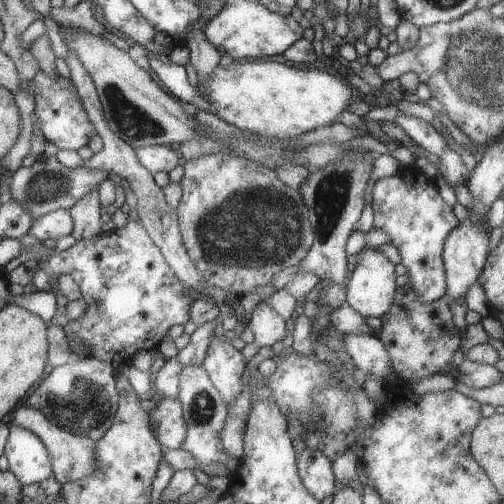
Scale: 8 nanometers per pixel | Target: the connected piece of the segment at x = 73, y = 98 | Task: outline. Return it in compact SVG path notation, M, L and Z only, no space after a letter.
M39 68L36 73L35 82L37 93L35 94L35 115L39 120L44 136L57 146L60 150L77 150L88 145L90 138L96 135L94 125L89 121L88 113L78 100L76 90L70 87L68 80L60 74L56 80L52 80Z

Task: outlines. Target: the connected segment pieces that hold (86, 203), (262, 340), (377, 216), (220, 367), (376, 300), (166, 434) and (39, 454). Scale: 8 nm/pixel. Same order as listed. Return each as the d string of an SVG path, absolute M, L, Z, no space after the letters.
M92 189L80 200L77 200L77 203L70 207L69 211L75 224L72 235L77 241L90 240L101 233L102 205L98 189Z
M260 302L249 315L248 326L255 334L256 346L273 346L279 349L280 341L286 337L286 319L269 304Z
M415 165L402 167L394 176L375 182L371 203L374 228L382 228L399 250L408 280L421 301L434 302L442 298L447 293L443 248L448 233L460 222L452 211L453 206L440 196L434 180Z
M215 333L211 337L203 367L210 380L222 395L227 408L236 400L243 389L243 372L248 360L230 343L221 342Z
M378 247L362 248L356 255L357 265L354 272L347 280L347 299L345 300L356 312L364 318L378 316L381 318L390 310L395 299L396 272L393 264Z
M163 397L161 402L147 413L150 415L151 428L159 443L169 449L180 449L187 435L180 399Z
M9 422L9 437L5 446L5 456L9 460L9 470L18 478L22 486L41 483L53 475L52 459L45 442L34 432Z

